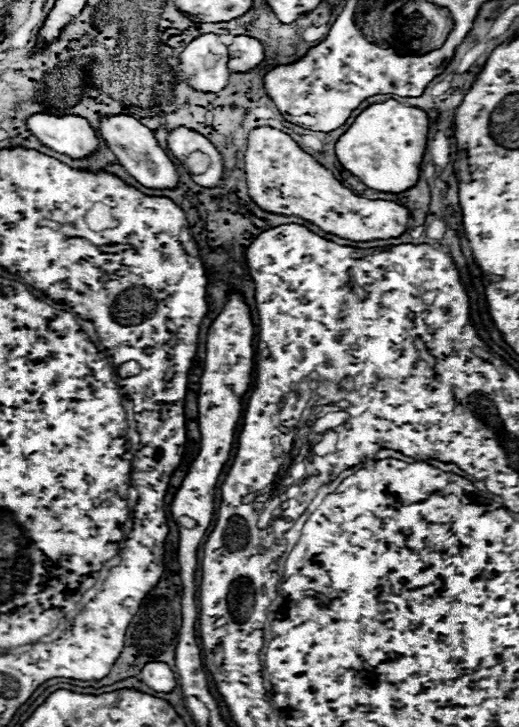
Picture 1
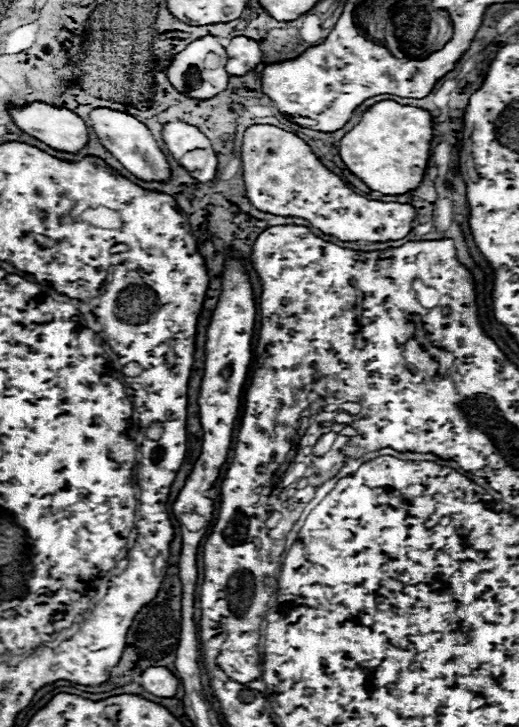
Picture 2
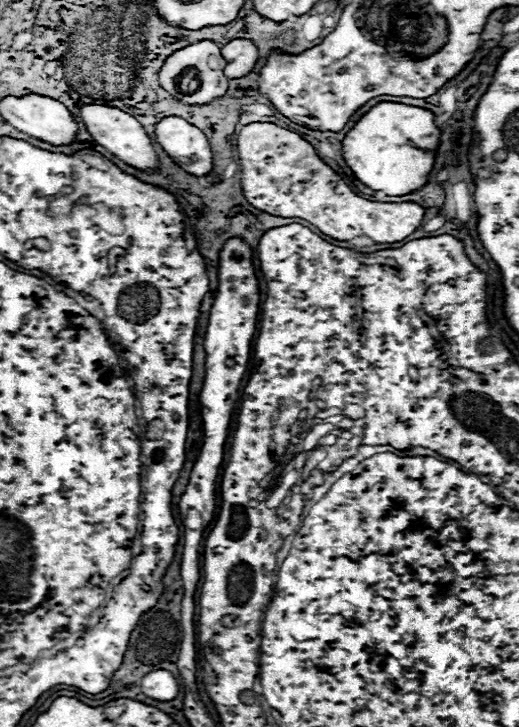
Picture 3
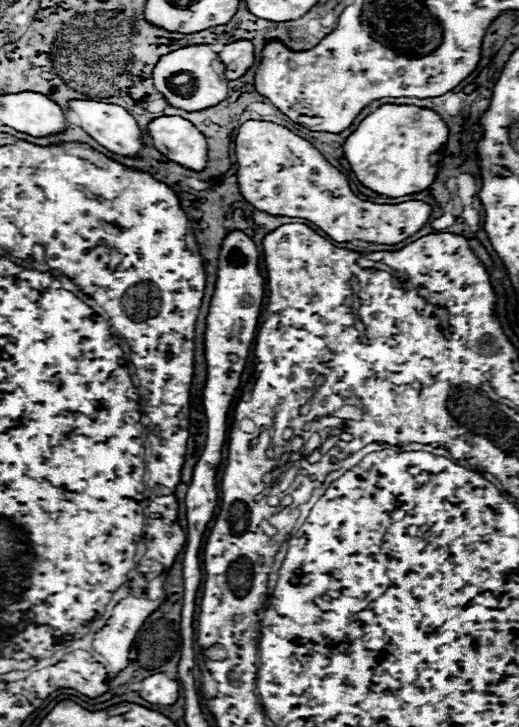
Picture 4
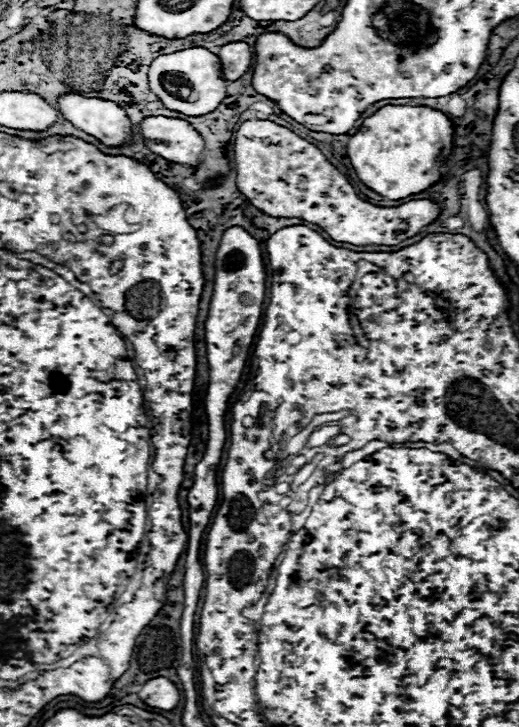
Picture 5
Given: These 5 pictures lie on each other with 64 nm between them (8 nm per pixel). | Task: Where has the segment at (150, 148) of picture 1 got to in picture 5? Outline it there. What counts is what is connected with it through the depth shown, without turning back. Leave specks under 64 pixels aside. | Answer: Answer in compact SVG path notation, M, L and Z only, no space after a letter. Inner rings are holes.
M66 92L56 98L56 108L68 122L72 122L76 128L84 130L86 134L96 136L106 146L120 146L130 136L130 120L128 120L126 112L114 102L108 102L102 98L86 98L76 92Z

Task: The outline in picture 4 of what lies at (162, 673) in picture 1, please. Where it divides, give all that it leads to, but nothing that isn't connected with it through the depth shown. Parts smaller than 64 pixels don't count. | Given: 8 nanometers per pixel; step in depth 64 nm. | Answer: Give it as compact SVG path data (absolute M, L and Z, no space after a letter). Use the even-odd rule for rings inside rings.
M154 674L152 678L142 680L140 696L158 706L172 706L180 696L180 686L176 680L168 678L166 674Z

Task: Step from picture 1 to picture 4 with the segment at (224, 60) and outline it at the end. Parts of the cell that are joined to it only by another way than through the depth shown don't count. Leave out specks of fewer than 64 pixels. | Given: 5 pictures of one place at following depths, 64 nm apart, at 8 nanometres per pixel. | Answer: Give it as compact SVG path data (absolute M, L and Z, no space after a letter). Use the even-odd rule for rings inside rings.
M208 44L186 46L186 48L180 48L162 56L152 70L152 82L156 90L164 94L164 100L168 104L186 112L200 112L210 106L216 106L228 94L228 80L224 78L224 64L220 56L210 50Z

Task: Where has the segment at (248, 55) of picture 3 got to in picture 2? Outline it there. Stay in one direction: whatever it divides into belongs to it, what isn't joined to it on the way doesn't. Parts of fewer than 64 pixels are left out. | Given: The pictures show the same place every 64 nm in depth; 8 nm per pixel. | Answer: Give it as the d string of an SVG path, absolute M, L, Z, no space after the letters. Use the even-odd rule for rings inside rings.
M246 36L232 38L230 44L226 46L226 54L228 54L226 70L230 76L248 74L262 58L258 42L254 42L252 38L246 38Z

